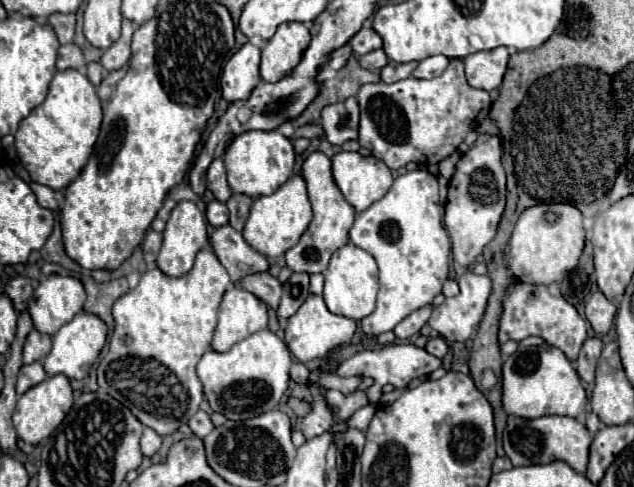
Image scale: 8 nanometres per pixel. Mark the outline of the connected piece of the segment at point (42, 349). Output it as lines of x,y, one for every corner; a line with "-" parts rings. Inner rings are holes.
33,329
25,339
23,363
29,365
35,361
43,361
43,357
47,357
49,351
51,351
51,335
43,335
37,329

